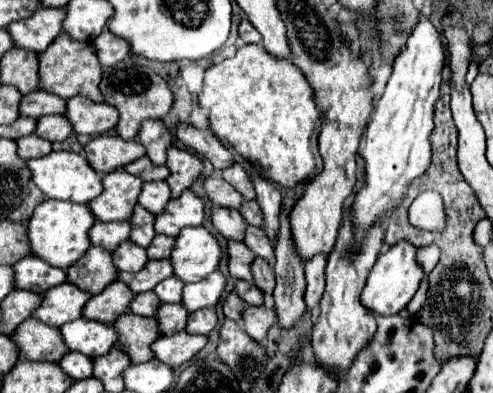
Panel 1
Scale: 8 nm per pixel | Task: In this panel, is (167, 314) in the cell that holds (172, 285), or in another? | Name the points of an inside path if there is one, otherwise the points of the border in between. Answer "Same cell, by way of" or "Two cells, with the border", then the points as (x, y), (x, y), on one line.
Two cells, with the border (161, 304), (178, 304), (181, 302)

